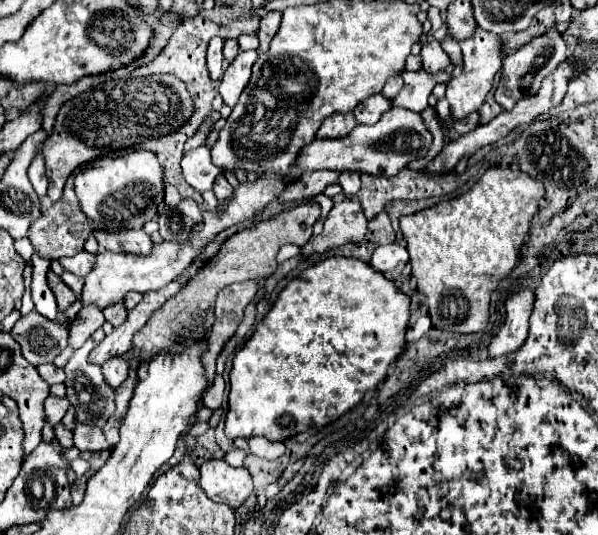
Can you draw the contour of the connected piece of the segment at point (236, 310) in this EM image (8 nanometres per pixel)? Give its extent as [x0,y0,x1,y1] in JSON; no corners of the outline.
[203,281,257,385]

